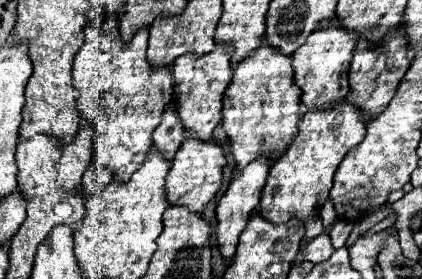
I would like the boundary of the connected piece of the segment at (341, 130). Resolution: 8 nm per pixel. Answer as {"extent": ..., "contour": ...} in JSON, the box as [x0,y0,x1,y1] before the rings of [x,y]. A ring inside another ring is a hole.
{"extent":[260,103,366,225],"contour":[[[338,103],[330,111],[308,111],[300,119],[298,129],[300,131],[290,149],[272,165],[262,191],[260,215],[274,225],[286,223],[294,217],[306,223],[310,215],[316,215],[322,209],[330,195],[332,177],[338,165],[350,149],[362,143],[366,123],[352,103]]]}

